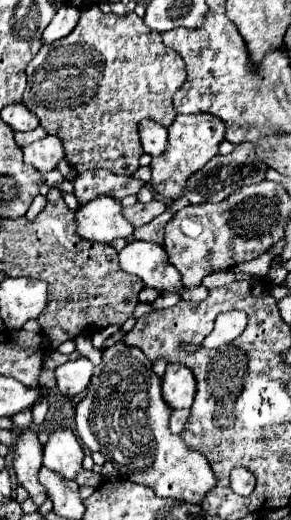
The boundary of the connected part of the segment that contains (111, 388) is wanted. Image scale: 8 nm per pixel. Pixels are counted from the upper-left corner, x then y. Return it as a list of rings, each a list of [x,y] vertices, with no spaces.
[[[120,341],[114,347],[106,349],[102,363],[94,369],[92,387],[88,395],[76,405],[78,437],[90,451],[100,451],[124,479],[148,485],[154,489],[158,497],[164,499],[172,497],[184,503],[200,503],[206,497],[206,493],[214,489],[216,477],[204,455],[200,455],[198,451],[190,451],[182,443],[182,437],[170,433],[168,419],[172,411],[170,407],[166,407],[166,401],[162,399],[160,385],[160,379],[152,373],[152,363],[138,351],[138,347],[126,347]]]

